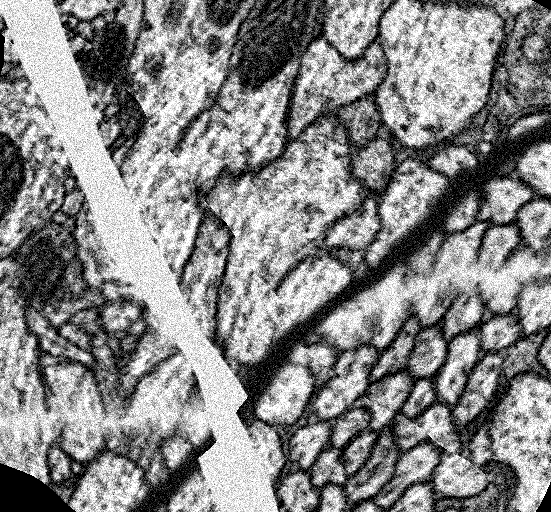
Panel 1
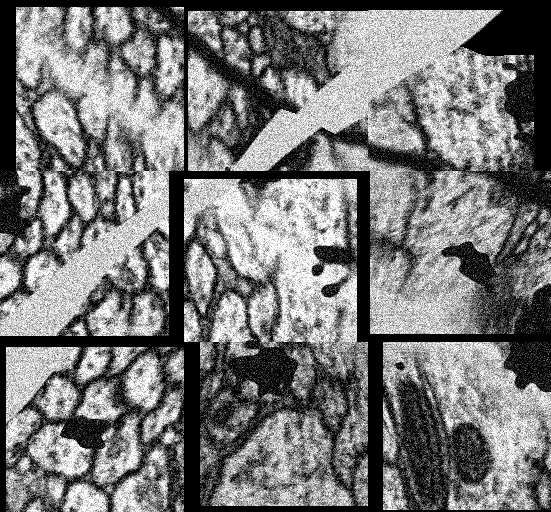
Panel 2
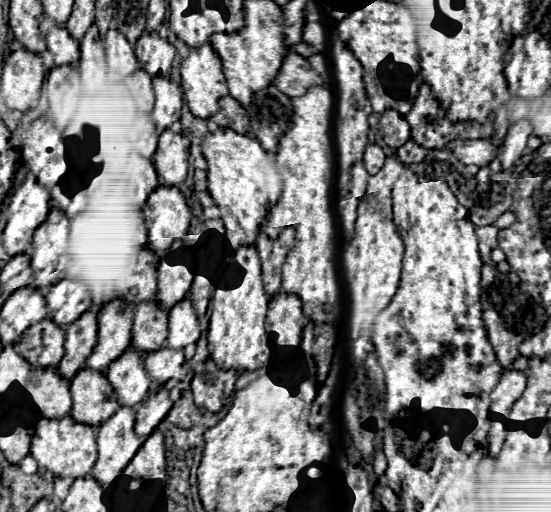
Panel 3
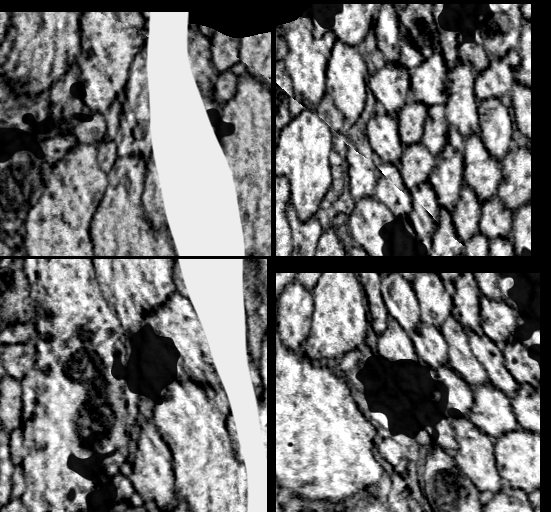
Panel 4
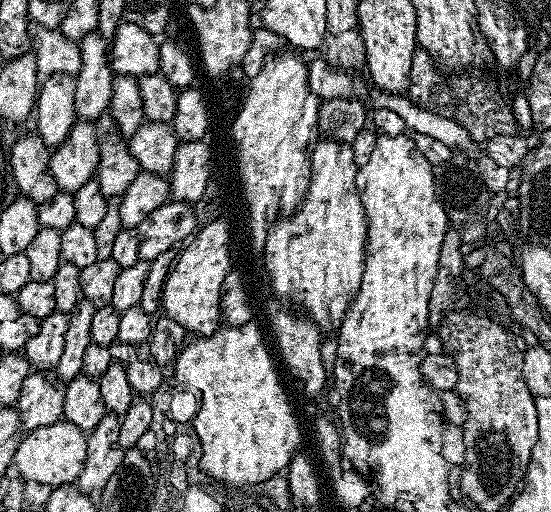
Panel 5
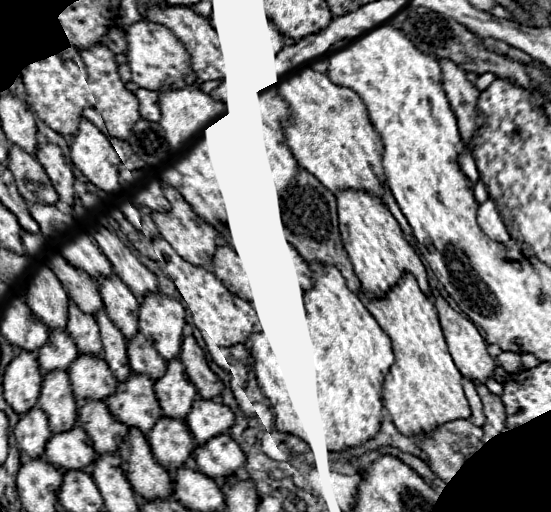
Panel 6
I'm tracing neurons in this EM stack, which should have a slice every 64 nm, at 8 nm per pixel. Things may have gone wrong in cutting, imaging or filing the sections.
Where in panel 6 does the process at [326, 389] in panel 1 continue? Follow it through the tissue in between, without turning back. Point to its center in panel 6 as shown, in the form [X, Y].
[129, 267]

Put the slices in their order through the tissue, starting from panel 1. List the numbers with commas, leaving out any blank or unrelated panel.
1, 2, 3, 4, 5, 6

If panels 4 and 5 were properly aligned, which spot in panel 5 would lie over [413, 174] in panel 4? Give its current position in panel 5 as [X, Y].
[160, 148]

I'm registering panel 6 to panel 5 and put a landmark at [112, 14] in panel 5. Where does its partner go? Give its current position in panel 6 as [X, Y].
[14, 202]

